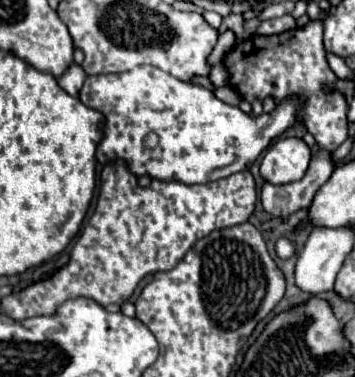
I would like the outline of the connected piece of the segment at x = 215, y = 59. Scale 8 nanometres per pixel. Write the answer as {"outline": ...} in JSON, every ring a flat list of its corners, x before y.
{"outline":[[227,30,219,36,219,39,209,56,209,64,211,66,221,62,224,56,235,46,235,34,231,30]]}

